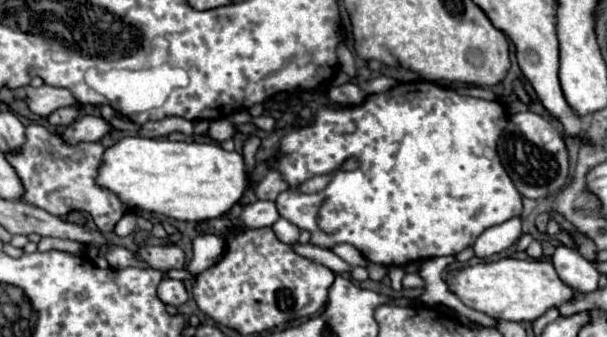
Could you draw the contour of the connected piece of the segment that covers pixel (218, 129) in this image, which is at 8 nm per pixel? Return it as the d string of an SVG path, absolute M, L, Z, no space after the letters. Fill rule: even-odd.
M213 120L209 126L209 136L217 142L223 142L235 134L235 126L227 120Z

